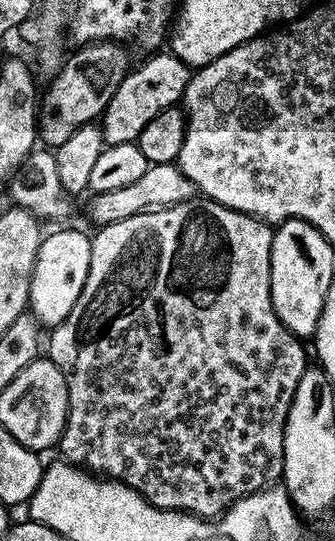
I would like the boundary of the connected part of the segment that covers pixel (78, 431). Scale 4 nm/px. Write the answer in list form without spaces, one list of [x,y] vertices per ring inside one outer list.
[[[194,198],[182,204],[173,204],[170,208],[154,208],[147,212],[131,214],[131,218],[123,218],[119,222],[102,224],[96,229],[97,233],[91,236],[91,266],[87,270],[87,282],[83,282],[83,290],[71,306],[71,314],[63,318],[61,324],[52,329],[53,337],[47,340],[47,356],[59,366],[63,378],[67,382],[69,391],[69,417],[65,420],[65,428],[61,431],[59,441],[60,455],[68,460],[70,464],[76,464],[78,468],[84,468],[93,474],[100,474],[102,477],[117,480],[120,484],[136,490],[140,496],[145,497],[149,504],[161,508],[165,512],[188,512],[190,516],[202,518],[220,518],[228,508],[235,502],[239,502],[243,497],[251,495],[253,492],[260,492],[263,488],[268,488],[274,482],[280,481],[283,476],[283,434],[285,433],[285,423],[287,414],[291,410],[291,398],[295,398],[295,390],[299,386],[299,378],[303,378],[307,367],[305,361],[305,348],[300,339],[288,332],[279,322],[275,314],[275,306],[271,302],[271,242],[273,241],[273,228],[266,224],[264,220],[257,220],[253,216],[243,214],[239,210],[231,210],[214,200],[204,198]]]

